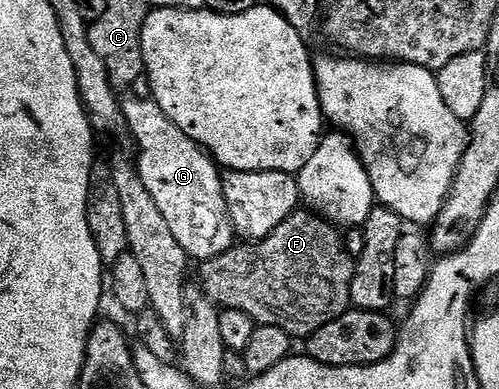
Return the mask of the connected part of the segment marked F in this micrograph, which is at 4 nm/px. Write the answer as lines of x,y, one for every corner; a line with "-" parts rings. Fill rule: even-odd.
296,210
273,234
264,240
239,242
225,254
202,261
198,283
203,293
220,309
245,310
256,325
277,326
292,338
312,336
321,326
329,326
333,318
341,318
352,307
351,283
355,273
355,260
346,249
344,233
336,225
315,215
310,210

